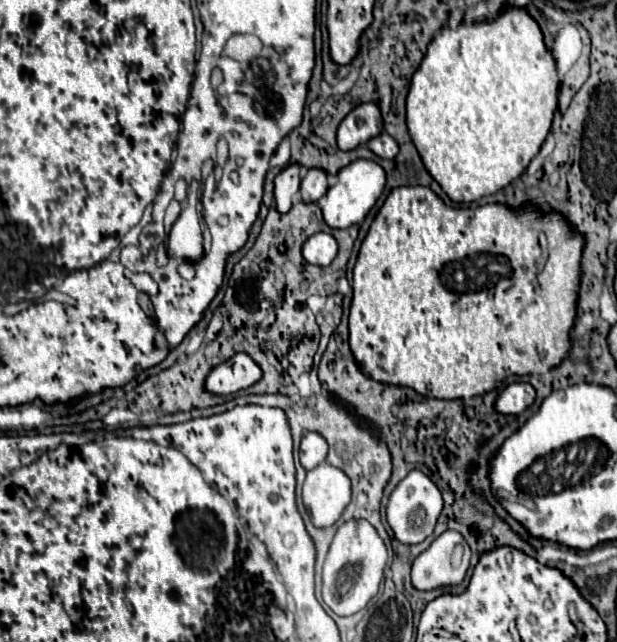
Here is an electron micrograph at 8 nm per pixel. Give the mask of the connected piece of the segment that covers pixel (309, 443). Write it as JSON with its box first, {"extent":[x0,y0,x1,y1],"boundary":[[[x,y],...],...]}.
{"extent":[300,433,328,471],"boundary":[[[306,433],[302,437],[300,443],[300,463],[306,471],[314,469],[316,465],[320,465],[326,459],[328,453],[328,445],[326,441],[318,435],[318,433]]]}

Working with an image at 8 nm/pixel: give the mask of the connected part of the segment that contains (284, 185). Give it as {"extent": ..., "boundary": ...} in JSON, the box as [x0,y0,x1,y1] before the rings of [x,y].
{"extent":[274,163,300,213],"boundary":[[[292,163],[282,169],[274,179],[274,207],[278,213],[288,213],[300,189],[300,165]]]}

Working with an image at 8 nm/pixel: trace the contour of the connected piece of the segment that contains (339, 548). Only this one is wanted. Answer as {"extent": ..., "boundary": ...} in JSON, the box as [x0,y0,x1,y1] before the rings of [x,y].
{"extent":[322,519,388,617],"boundary":[[[352,519],[344,523],[330,545],[322,575],[322,599],[332,609],[332,613],[348,617],[362,611],[368,601],[378,593],[386,559],[388,553],[384,541],[366,519]]]}

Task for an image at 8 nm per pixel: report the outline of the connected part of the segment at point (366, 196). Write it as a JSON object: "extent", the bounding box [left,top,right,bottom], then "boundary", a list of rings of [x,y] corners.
{"extent":[320,159,386,229],"boundary":[[[358,159],[342,167],[336,175],[336,181],[328,187],[324,199],[320,201],[320,209],[326,225],[332,229],[346,229],[350,225],[360,225],[370,213],[370,209],[376,205],[376,201],[380,199],[384,185],[386,185],[386,175],[376,161]]]}

